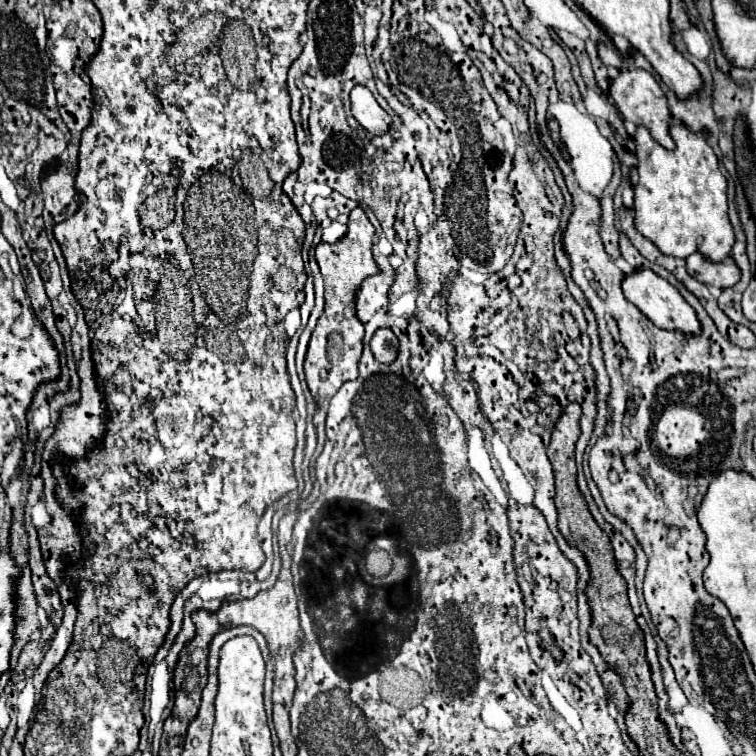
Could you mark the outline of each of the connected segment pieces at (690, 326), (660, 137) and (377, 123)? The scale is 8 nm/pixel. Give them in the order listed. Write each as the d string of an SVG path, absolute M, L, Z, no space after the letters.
M639 269L633 275L627 275L623 281L623 293L625 297L635 303L643 315L647 315L659 329L667 329L667 331L679 331L685 335L699 335L701 333L701 321L697 319L695 309L683 299L683 295L669 285L669 281L665 281L663 277L659 277L657 273L649 271L649 269Z
M631 69L631 71L621 71L621 75L617 79L611 81L611 89L609 95L615 103L615 107L619 109L619 113L635 123L635 125L643 125L649 129L651 137L661 143L665 149L673 149L675 143L669 135L669 123L671 123L671 113L667 109L667 97L663 95L659 83L655 81L655 77L643 69Z
M355 85L351 91L351 113L373 135L383 135L391 127L389 113L381 109L373 93L363 85Z

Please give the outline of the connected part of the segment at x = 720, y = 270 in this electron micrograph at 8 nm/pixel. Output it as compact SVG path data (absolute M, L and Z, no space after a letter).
M699 251L687 257L687 269L693 277L697 277L699 281L705 281L705 285L713 285L713 287L731 287L741 279L741 269L735 265L735 261L727 259L721 263L709 261L705 255L701 255Z

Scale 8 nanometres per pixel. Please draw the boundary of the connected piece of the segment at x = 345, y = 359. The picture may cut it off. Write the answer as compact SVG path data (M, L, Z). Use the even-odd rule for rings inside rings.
M361 207L353 209L349 215L349 231L345 237L341 237L341 241L329 245L329 243L319 243L315 249L315 257L321 269L321 275L325 279L325 311L317 321L317 327L311 335L309 341L309 349L307 349L307 357L305 357L305 377L307 377L307 385L309 391L317 403L317 411L313 417L313 423L317 427L317 449L315 455L319 455L321 447L323 447L323 439L325 439L325 415L327 415L327 405L329 399L339 391L339 387L357 377L357 363L361 357L361 349L363 349L363 335L365 329L357 317L355 311L355 293L361 287L363 279L377 275L379 267L373 259L371 253L371 245L373 245L373 235L375 235L375 227L371 225L371 221L367 219L365 211ZM339 335L341 341L329 341L331 337Z

